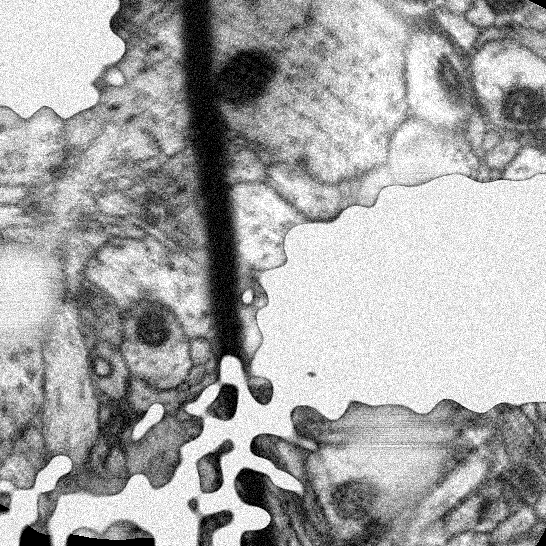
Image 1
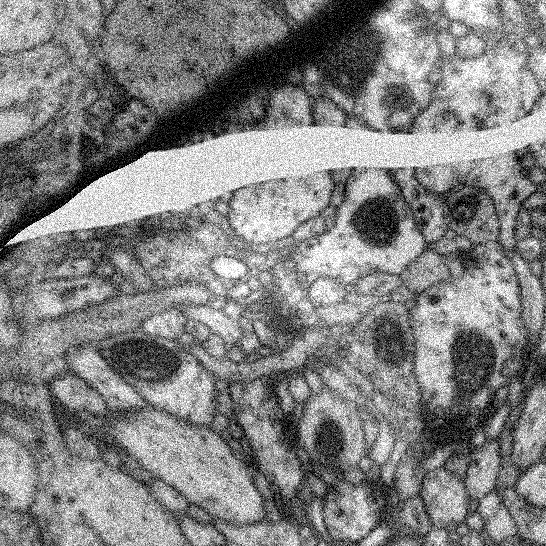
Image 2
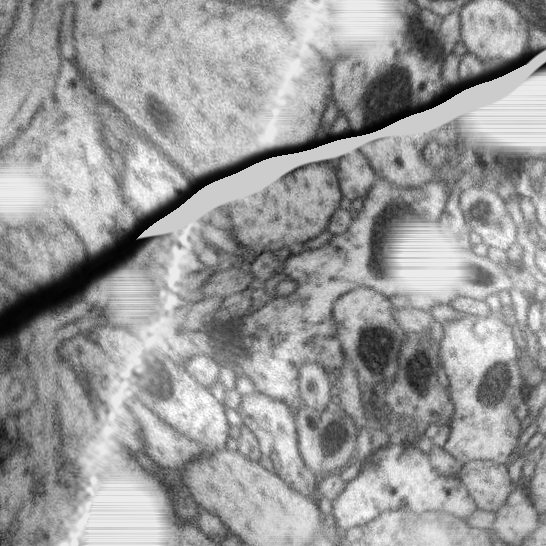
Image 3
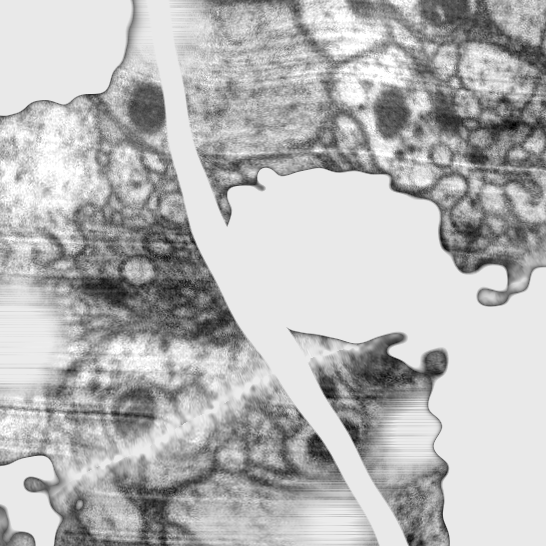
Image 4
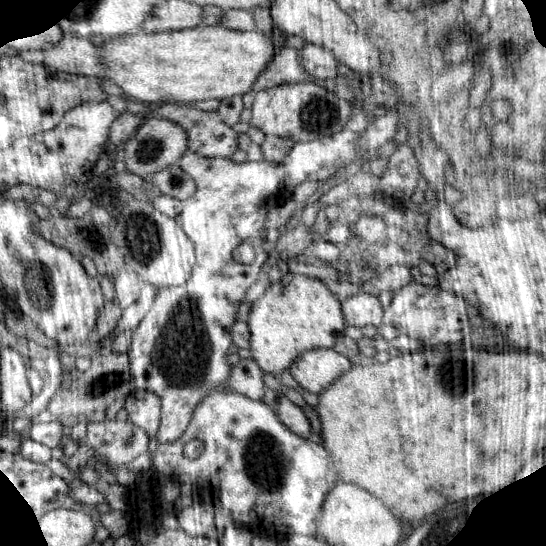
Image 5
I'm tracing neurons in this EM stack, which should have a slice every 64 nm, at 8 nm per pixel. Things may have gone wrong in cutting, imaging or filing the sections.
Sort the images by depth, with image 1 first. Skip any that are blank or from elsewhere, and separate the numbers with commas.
1, 4, 5, 3, 2

